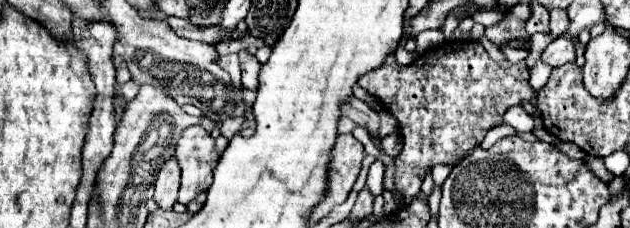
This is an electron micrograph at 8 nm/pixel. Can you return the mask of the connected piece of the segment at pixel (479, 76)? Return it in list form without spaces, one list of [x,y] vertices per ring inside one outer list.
[[[453,41],[453,43],[445,43],[445,45],[441,45],[441,47],[435,47],[433,57],[425,55],[423,61],[411,63],[411,65],[399,65],[397,59],[395,59],[395,53],[393,53],[393,55],[389,55],[389,57],[385,59],[385,63],[383,63],[381,67],[377,67],[375,71],[369,71],[369,73],[361,75],[361,77],[359,77],[359,85],[361,85],[367,93],[375,95],[375,97],[383,103],[383,107],[385,107],[391,115],[395,115],[397,121],[399,121],[399,131],[401,131],[401,137],[403,137],[403,149],[401,149],[401,153],[395,157],[395,193],[397,193],[397,195],[403,195],[403,197],[415,197],[415,195],[421,191],[421,183],[423,183],[427,171],[431,171],[435,165],[455,165],[455,163],[459,163],[459,159],[463,159],[463,155],[465,155],[469,149],[473,149],[475,143],[481,143],[481,141],[483,141],[483,137],[487,135],[489,129],[493,129],[495,125],[501,125],[501,123],[503,123],[503,115],[505,115],[505,111],[507,111],[509,107],[521,105],[523,101],[533,101],[533,97],[535,97],[535,89],[529,85],[529,71],[527,71],[525,61],[519,61],[519,63],[515,63],[515,65],[509,63],[509,61],[497,63],[497,61],[493,61],[493,59],[489,57],[489,53],[487,53],[479,43],[473,43],[473,41]]]

